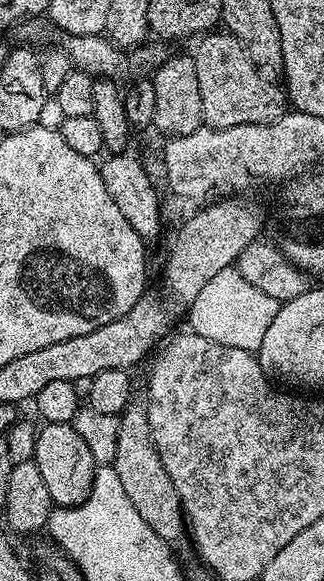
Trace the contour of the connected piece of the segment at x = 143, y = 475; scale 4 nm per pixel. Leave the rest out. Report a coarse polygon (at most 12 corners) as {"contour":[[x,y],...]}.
{"contour":[[146,405],[119,415],[113,465],[141,520],[168,544],[183,505]]}

